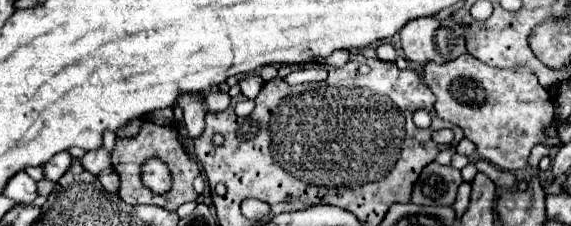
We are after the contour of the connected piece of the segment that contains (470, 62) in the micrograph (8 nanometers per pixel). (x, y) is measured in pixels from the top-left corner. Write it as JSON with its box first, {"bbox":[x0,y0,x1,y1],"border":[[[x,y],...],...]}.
{"bbox":[424,54,554,170],"border":[[[464,54],[456,60],[424,66],[424,82],[434,92],[434,110],[442,120],[448,120],[464,130],[482,158],[490,160],[502,170],[526,168],[534,144],[544,142],[542,130],[554,118],[554,102],[550,94],[538,84],[528,68],[492,68],[478,58]]]}

